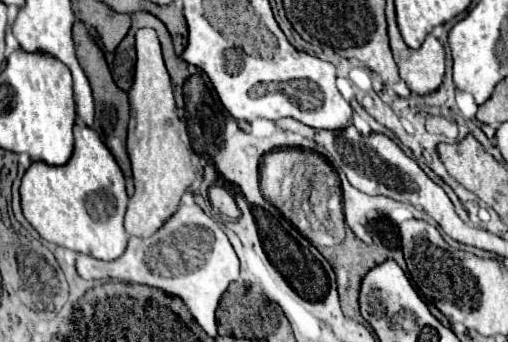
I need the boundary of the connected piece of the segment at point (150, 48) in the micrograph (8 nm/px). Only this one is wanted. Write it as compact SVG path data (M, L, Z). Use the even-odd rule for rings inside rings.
M151 28L139 30L135 38L137 38L137 64L135 64L135 80L129 90L131 120L127 138L127 152L133 166L135 194L131 196L127 206L125 230L129 236L149 238L177 212L183 194L195 180L195 172L191 166L191 150L183 144L179 130L175 126L181 122L177 118L171 76L161 56L159 38Z

